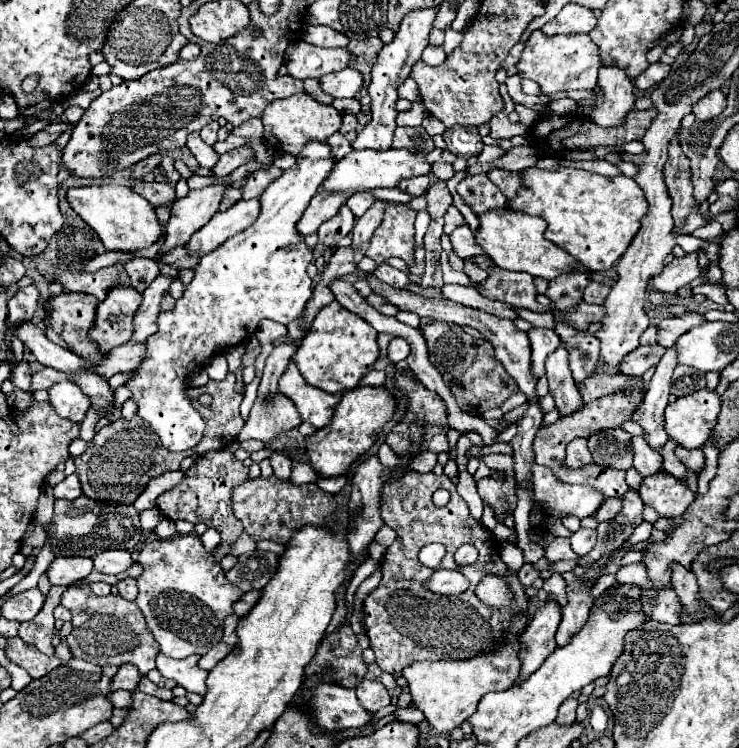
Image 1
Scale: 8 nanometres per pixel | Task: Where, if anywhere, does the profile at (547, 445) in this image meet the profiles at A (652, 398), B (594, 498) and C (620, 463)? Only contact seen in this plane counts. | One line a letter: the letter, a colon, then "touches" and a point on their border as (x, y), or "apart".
A: touches (641, 403)
B: touches (544, 465)
C: touches (604, 430)

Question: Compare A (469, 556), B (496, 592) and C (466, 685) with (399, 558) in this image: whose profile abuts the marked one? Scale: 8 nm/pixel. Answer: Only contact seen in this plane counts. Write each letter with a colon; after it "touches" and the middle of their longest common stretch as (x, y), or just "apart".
A: touches (469, 563)
B: touches (493, 605)
C: touches (473, 655)

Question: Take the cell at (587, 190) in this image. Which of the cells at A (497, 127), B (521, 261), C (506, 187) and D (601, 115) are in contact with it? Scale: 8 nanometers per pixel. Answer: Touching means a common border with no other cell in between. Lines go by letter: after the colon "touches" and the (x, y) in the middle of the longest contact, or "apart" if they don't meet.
A: apart
B: touches (549, 239)
C: touches (519, 189)
D: apart

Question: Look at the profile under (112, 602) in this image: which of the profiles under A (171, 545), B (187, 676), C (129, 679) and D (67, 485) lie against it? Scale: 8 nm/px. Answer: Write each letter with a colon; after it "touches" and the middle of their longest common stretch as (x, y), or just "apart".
A: touches (147, 626)
B: touches (155, 660)
C: touches (134, 665)
D: apart

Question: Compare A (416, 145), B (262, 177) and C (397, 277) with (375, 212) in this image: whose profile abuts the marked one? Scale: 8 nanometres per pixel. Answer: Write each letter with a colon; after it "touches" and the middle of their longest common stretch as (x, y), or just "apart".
A: apart
B: apart
C: apart

